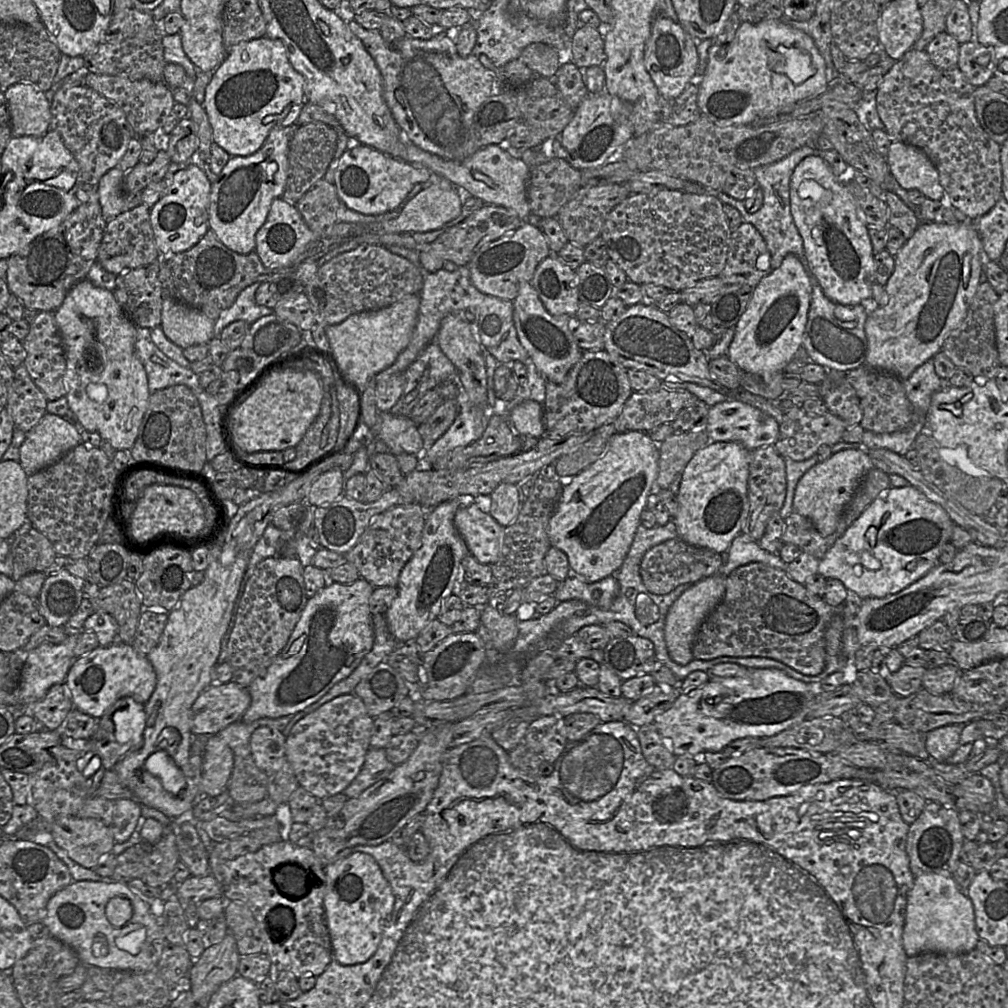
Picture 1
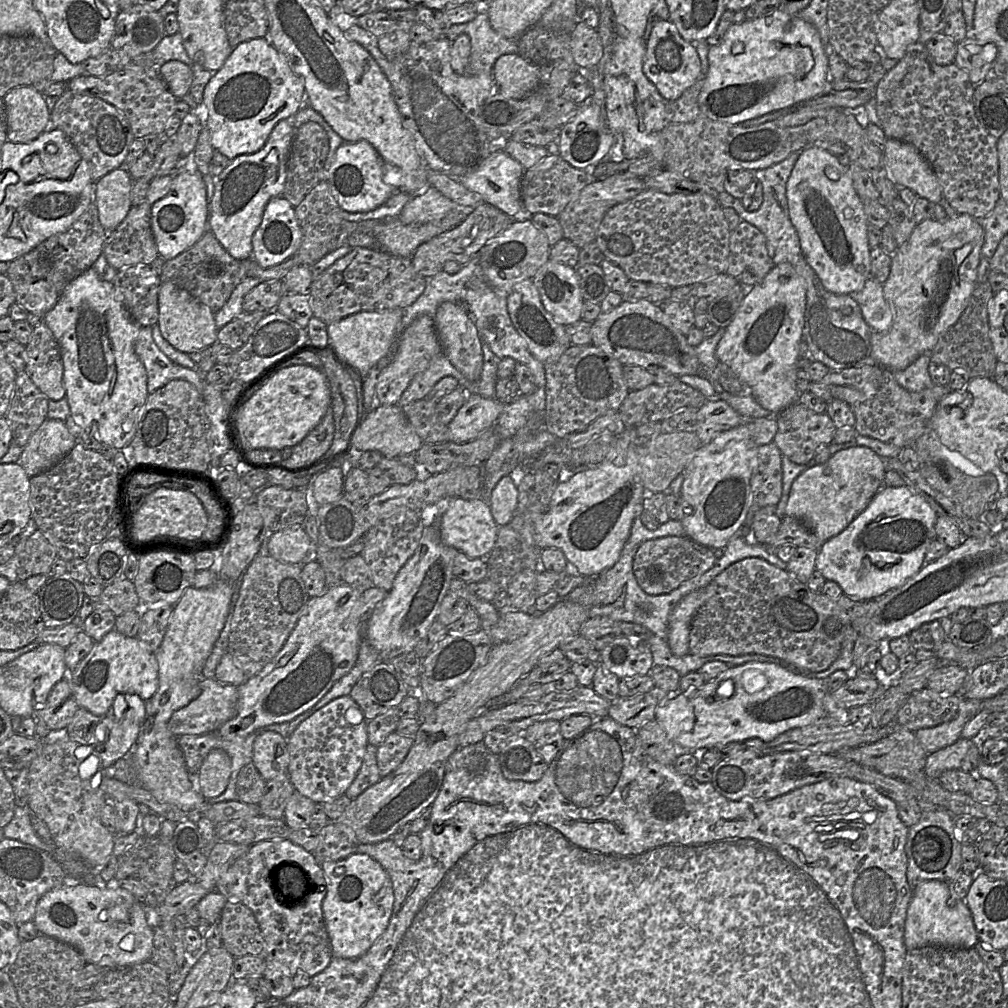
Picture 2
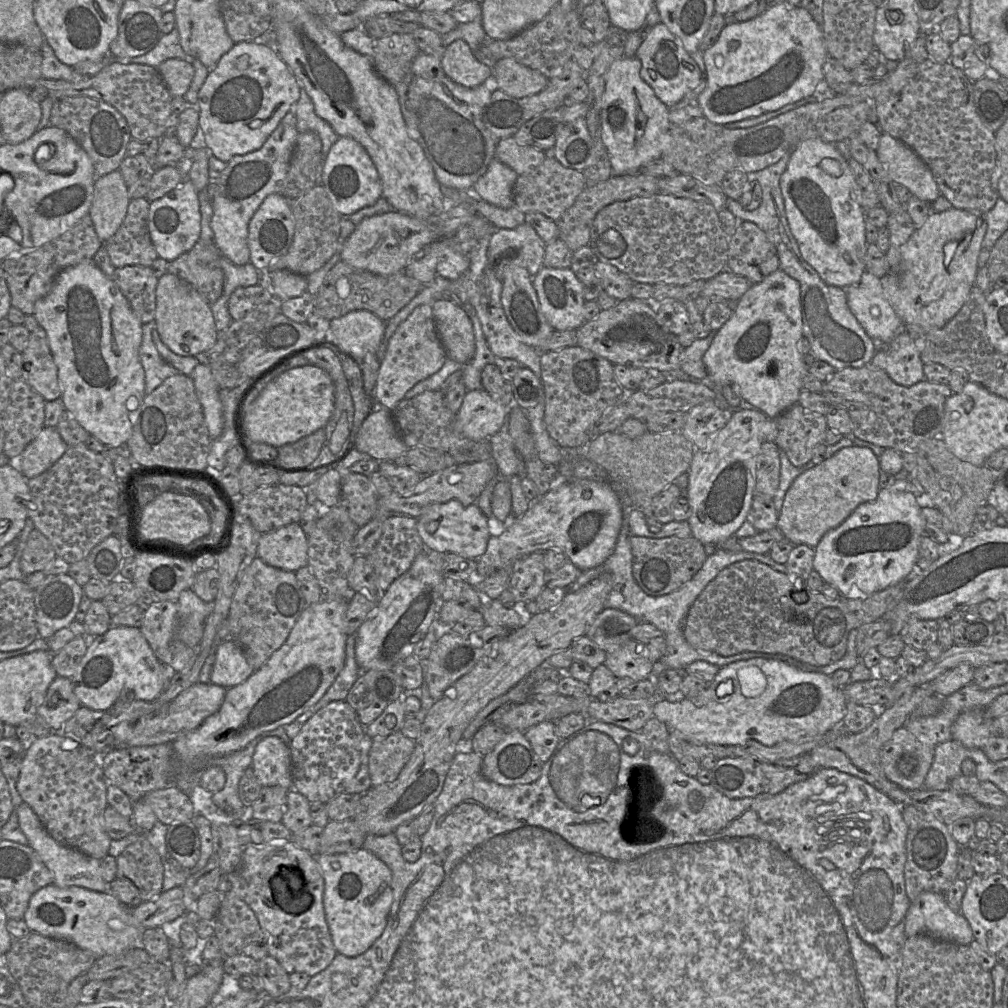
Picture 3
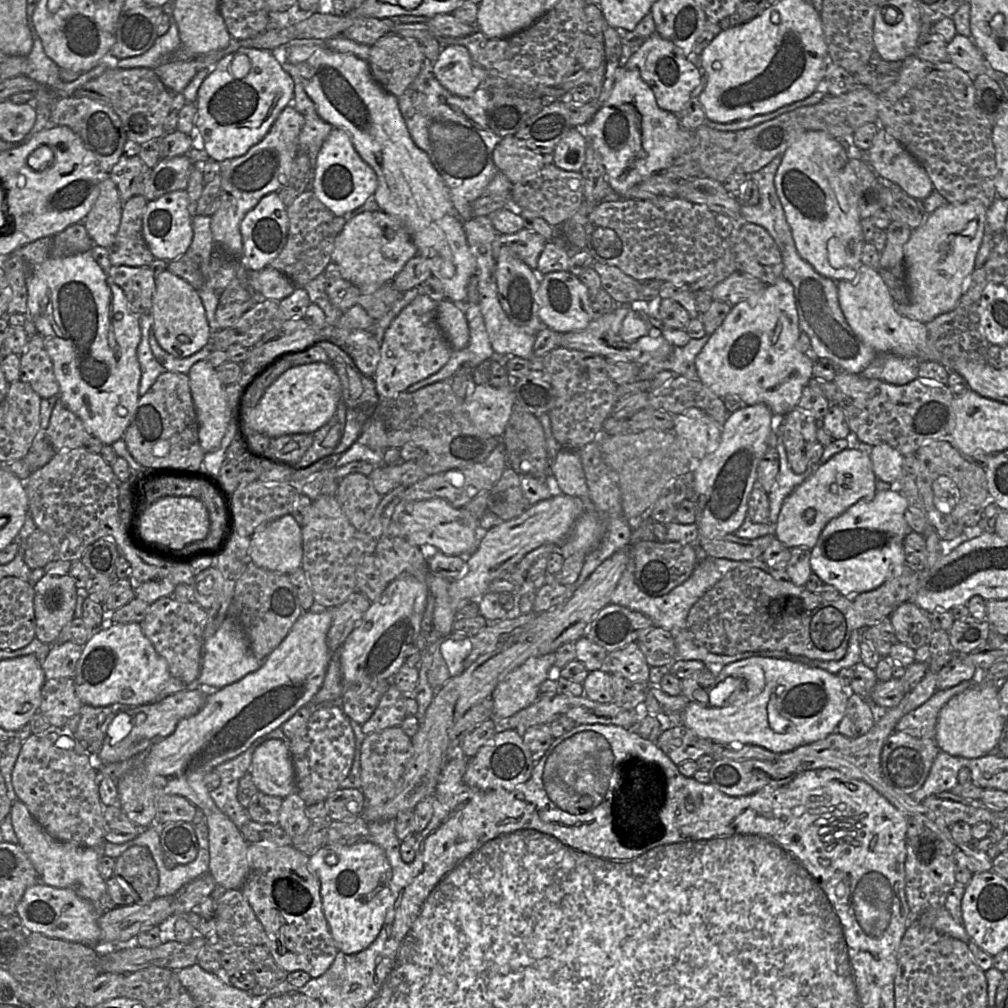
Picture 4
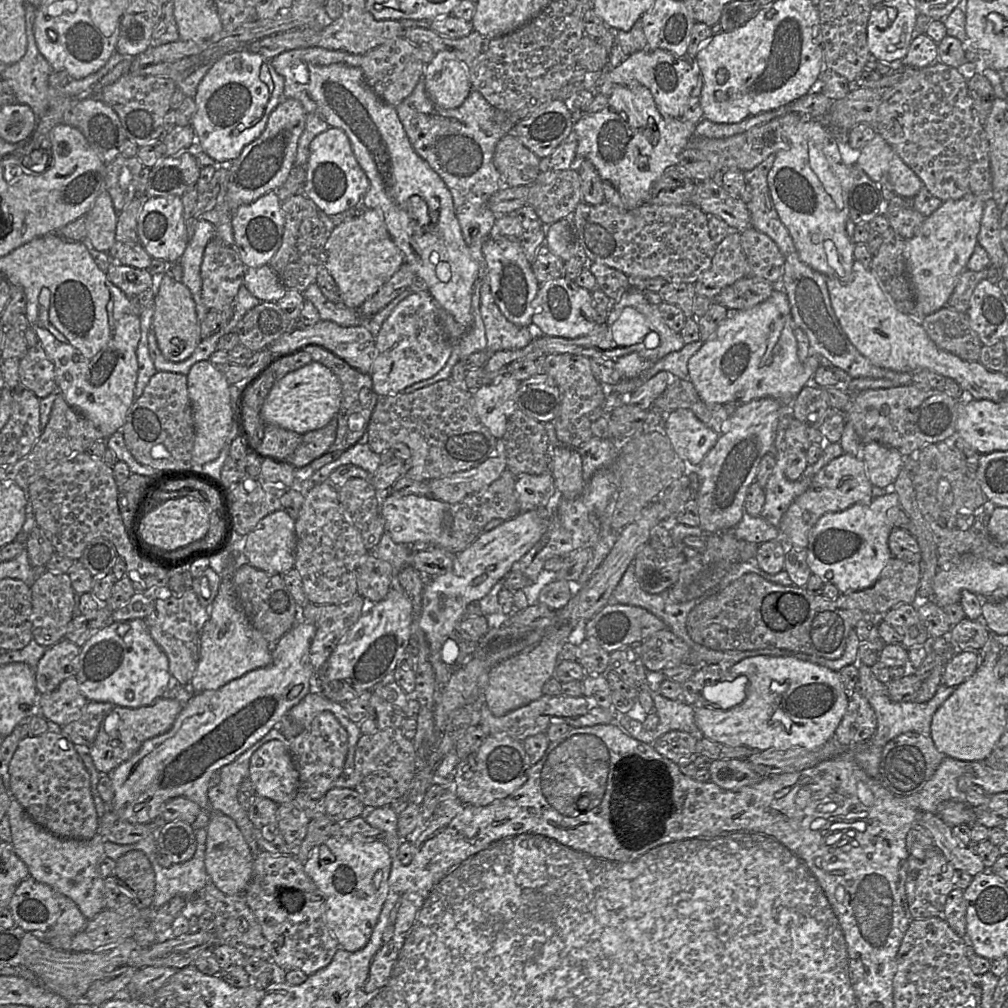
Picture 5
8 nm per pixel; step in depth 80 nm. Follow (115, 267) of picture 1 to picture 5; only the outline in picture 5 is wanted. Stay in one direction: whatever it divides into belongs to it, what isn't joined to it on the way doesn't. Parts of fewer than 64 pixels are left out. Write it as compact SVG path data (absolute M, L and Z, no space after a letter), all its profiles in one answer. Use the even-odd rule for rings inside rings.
M135 197L118 213L115 240L108 251L112 262L138 269L148 269L152 257L137 234L137 217L144 199Z

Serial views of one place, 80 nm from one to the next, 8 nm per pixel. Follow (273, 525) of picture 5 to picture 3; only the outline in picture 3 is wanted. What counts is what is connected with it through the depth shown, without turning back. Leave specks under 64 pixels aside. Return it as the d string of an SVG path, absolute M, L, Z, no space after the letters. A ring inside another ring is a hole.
M298 523L261 534L257 557L266 564L296 572L308 564L308 537Z

